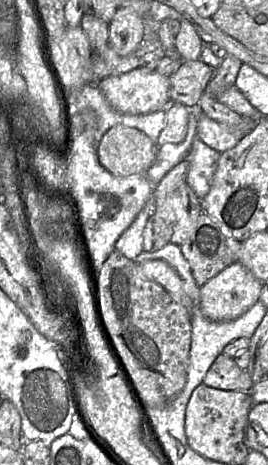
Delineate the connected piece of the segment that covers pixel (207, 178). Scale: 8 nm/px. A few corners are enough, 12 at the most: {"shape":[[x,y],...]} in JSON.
{"shape":[[198,137],[186,158],[186,182],[201,200],[211,188],[220,152]]}

